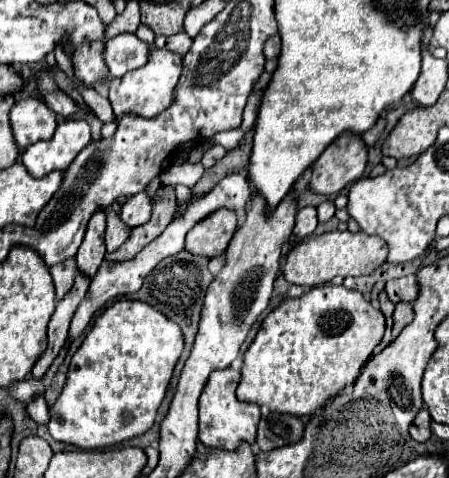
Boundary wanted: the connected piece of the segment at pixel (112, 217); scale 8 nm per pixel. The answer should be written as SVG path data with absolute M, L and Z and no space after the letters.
M111 207L107 208L106 224L105 247L106 252L111 253L127 240L127 236L129 236L131 230L121 222L121 218L113 212Z

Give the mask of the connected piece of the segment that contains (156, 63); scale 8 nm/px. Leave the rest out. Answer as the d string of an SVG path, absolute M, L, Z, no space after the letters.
M153 46L149 50L149 60L145 66L127 72L123 78L113 78L109 82L109 102L113 106L115 116L117 118L123 118L125 114L137 114L143 118L157 116L161 110L165 110L171 104L179 76L181 76L181 56Z

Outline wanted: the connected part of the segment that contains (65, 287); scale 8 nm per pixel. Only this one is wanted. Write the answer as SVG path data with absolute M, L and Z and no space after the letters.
M65 260L65 264L55 264L51 268L51 276L55 282L57 290L57 300L61 300L73 286L73 276L75 276L75 260Z

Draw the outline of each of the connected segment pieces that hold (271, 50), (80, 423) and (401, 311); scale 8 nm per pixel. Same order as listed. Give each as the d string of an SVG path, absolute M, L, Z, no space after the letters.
M275 34L265 42L263 54L265 54L267 60L275 60L279 56L279 50L281 50L281 38L279 38L279 34Z
M117 300L97 316L71 358L63 392L49 410L51 436L99 450L145 434L153 426L181 352L183 334L177 324L141 300Z
M397 302L393 320L395 320L395 324L393 324L393 338L397 338L397 334L401 334L401 330L413 320L411 302Z

